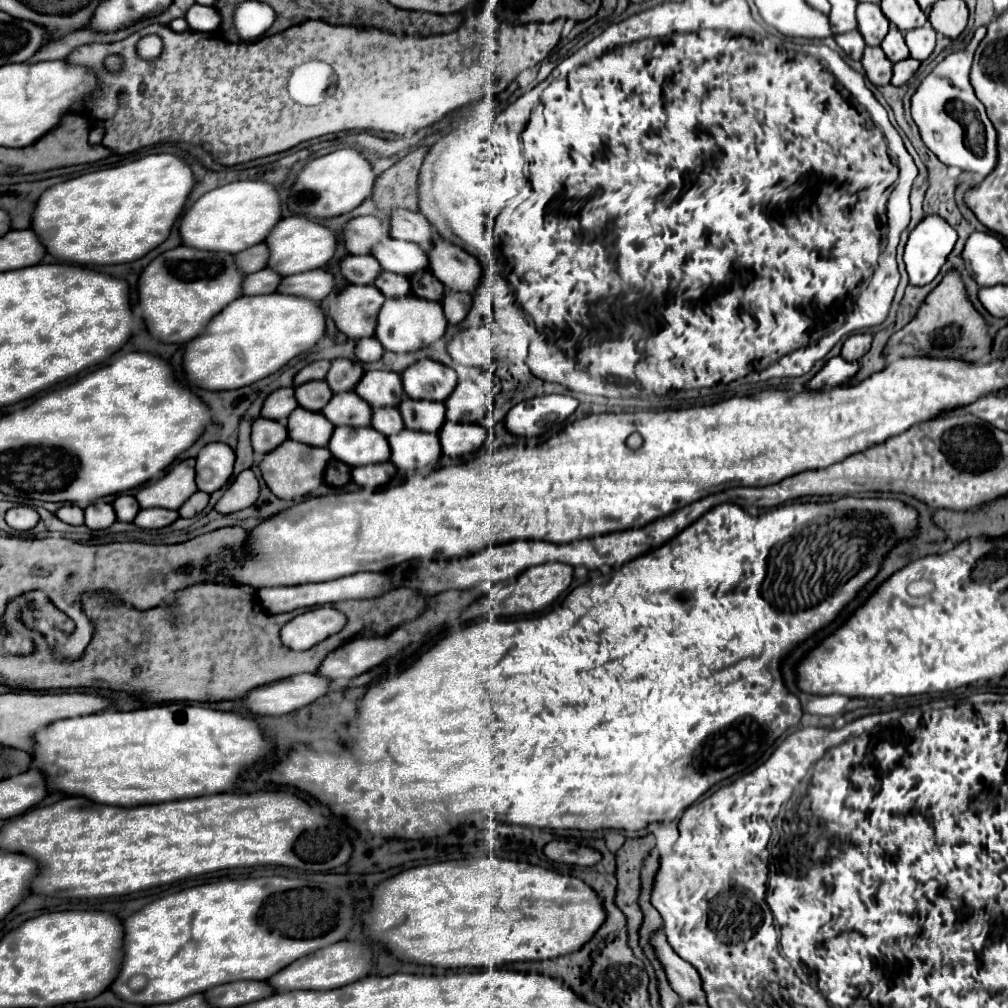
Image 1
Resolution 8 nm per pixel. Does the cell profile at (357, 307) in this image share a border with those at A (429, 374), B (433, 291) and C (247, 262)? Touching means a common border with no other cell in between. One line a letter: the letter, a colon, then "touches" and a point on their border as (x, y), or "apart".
A: apart
B: apart
C: apart

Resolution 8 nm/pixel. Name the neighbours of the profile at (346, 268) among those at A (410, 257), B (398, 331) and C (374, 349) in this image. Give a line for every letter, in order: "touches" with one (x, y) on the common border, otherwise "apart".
A: touches (377, 261)
B: apart
C: apart

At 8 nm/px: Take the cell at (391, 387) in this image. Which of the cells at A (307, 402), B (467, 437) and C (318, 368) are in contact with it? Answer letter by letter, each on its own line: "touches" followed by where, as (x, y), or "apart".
A: apart
B: apart
C: apart

